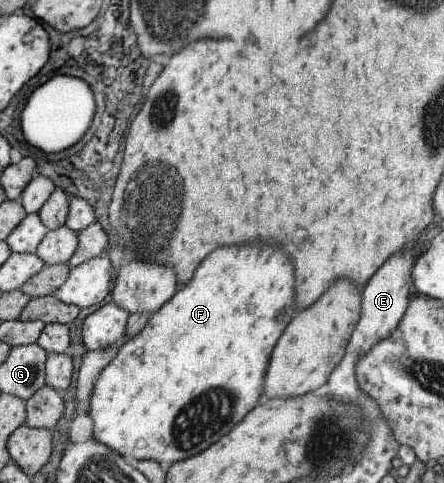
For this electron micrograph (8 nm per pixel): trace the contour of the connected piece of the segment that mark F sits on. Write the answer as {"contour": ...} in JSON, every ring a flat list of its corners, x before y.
{"contour":[[248,243,248,245,216,247,212,253,208,253,200,261,200,265,194,269,192,279,186,285,182,285,180,289,176,289,160,309,153,311,144,328,125,344,122,344,115,356,100,370,88,401,88,417,93,423,92,437,126,459,152,460,164,467,204,451,210,443,213,444,222,435,226,435,256,405,258,397,263,393,265,373,271,351,280,337,282,329,286,327,286,323,290,321,290,317,294,313,296,313,294,269,280,245]]}

